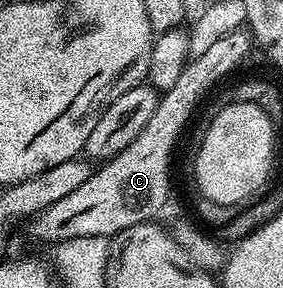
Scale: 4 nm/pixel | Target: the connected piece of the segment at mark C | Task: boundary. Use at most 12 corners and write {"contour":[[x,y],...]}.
{"contour":[[253,39],[194,55],[137,140],[26,223],[48,244],[158,219],[171,153]]}

